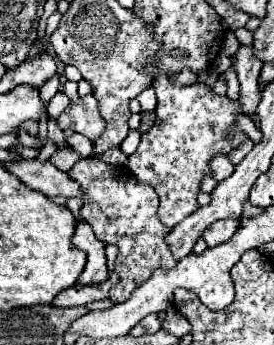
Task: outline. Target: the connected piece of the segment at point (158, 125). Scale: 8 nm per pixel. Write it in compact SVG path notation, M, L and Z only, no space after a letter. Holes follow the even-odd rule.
M157 77L153 81L157 93L157 109L155 123L151 131L141 135L141 143L137 151L129 157L129 171L139 177L139 181L149 183L159 199L159 219L165 227L173 229L183 217L191 215L197 205L197 193L201 187L185 187L199 185L199 179L209 171L209 159L217 153L229 153L233 147L247 139L245 133L237 129L235 113L239 111L239 103L229 97L215 95L205 83L195 83L189 87L171 87L169 77ZM191 169L191 173L187 173ZM193 177L195 183L183 183Z

